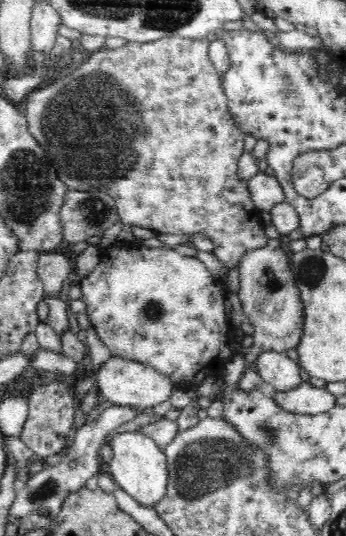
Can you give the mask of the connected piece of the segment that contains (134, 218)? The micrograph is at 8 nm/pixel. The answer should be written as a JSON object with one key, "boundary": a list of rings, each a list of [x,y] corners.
{"boundary":[[[166,36],[156,41],[132,42],[128,47],[114,51],[118,59],[110,69],[96,68],[96,53],[90,55],[86,63],[82,63],[75,72],[64,73],[61,83],[53,83],[48,87],[37,88],[25,95],[24,119],[25,128],[45,153],[49,164],[54,168],[57,178],[69,191],[84,191],[85,193],[106,193],[114,198],[116,213],[120,223],[144,227],[156,234],[184,235],[186,233],[205,233],[211,239],[214,248],[212,252],[228,268],[236,267],[238,260],[251,249],[264,247],[268,237],[264,234],[263,215],[256,212],[256,207],[248,199],[246,182],[240,181],[236,175],[237,161],[242,155],[243,135],[237,132],[233,123],[227,119],[223,109],[223,97],[219,91],[219,74],[216,66],[208,59],[208,41],[187,39],[180,36]]]}

